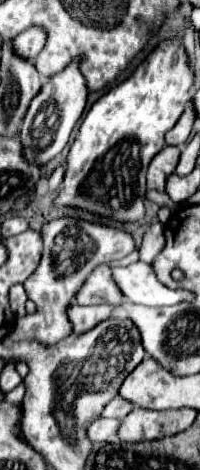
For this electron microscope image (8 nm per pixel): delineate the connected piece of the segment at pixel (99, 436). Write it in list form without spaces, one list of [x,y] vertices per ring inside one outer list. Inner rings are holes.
[[[100,417],[100,419],[96,419],[92,425],[90,425],[90,429],[88,429],[88,437],[92,437],[92,441],[94,443],[106,443],[106,441],[112,441],[114,437],[116,437],[116,431],[118,431],[118,427],[120,427],[120,419],[104,419],[104,417]]]

